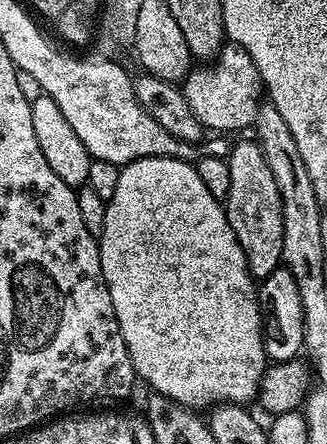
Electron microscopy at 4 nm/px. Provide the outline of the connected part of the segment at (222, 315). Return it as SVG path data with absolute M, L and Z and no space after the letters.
M149 157L137 158L122 166L117 179L117 191L113 191L113 199L107 202L105 227L97 240L101 271L109 287L109 299L113 299L113 311L121 327L121 339L125 339L136 378L142 384L144 381L145 384L152 385L150 388L154 392L196 411L206 410L212 403L246 406L247 401L254 402L263 373L269 364L263 346L263 320L259 314L257 285L247 269L245 251L241 251L241 243L237 243L237 235L233 235L233 227L229 227L226 208L221 204L220 198L209 195L209 187L201 183L201 175L197 175L195 165L179 158Z

